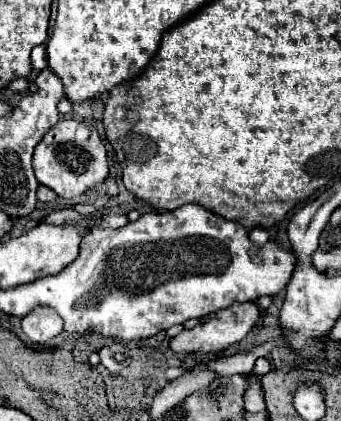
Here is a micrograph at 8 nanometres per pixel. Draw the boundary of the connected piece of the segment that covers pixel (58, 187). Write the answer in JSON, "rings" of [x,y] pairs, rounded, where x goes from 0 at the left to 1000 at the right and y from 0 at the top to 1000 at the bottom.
{"rings":[[[214,283],[173,287],[161,302],[144,306],[144,316],[103,349],[97,401],[114,435],[150,444],[173,468],[196,473],[249,458],[255,449],[267,449],[279,435],[296,435],[320,416],[314,359],[284,306],[243,287]]]}

